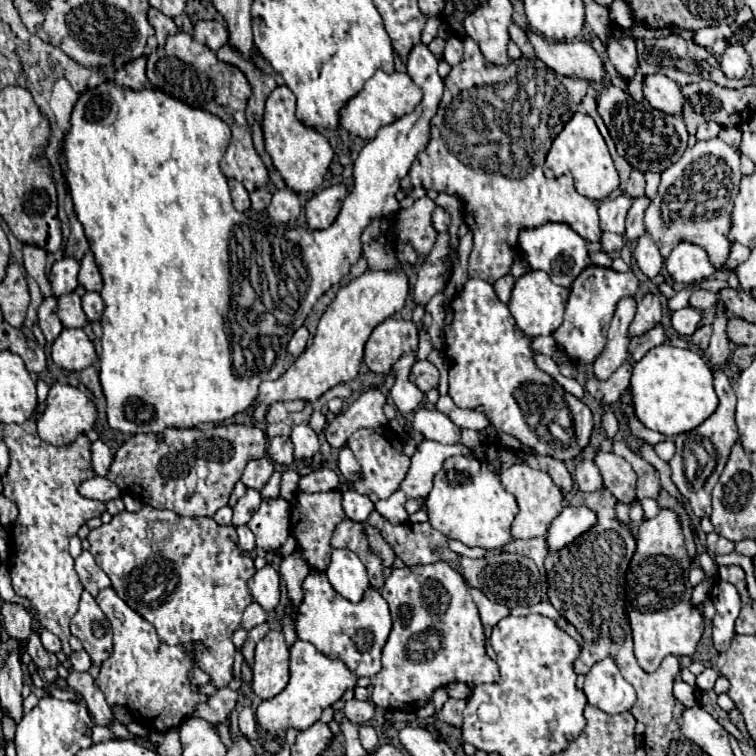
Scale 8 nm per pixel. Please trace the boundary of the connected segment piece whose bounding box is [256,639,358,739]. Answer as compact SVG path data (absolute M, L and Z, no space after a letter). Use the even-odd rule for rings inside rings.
M298 639L290 647L290 681L286 689L274 699L260 703L260 707L256 709L256 721L272 737L280 735L280 739L284 739L288 727L296 727L300 731L312 727L326 707L336 703L346 689L356 687L356 681L356 675L352 675L352 671L340 659L330 659L328 655L316 651L312 643Z

